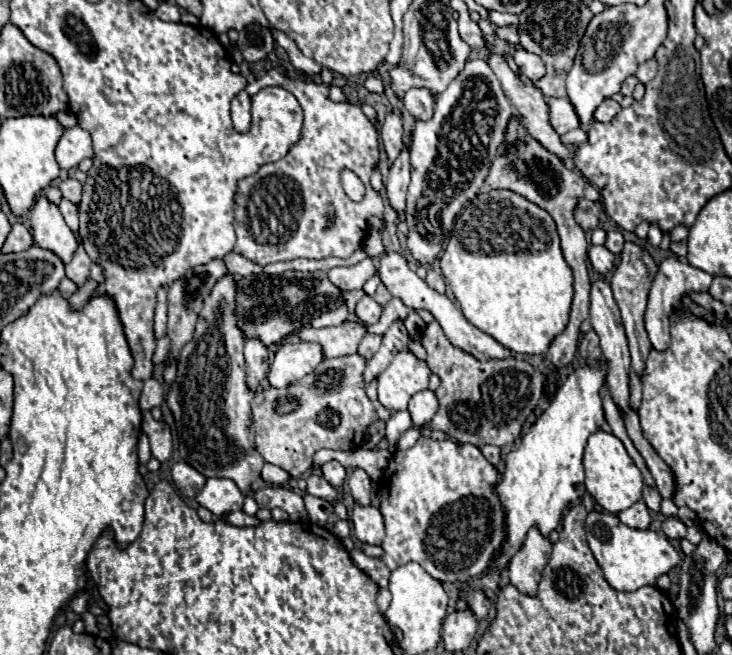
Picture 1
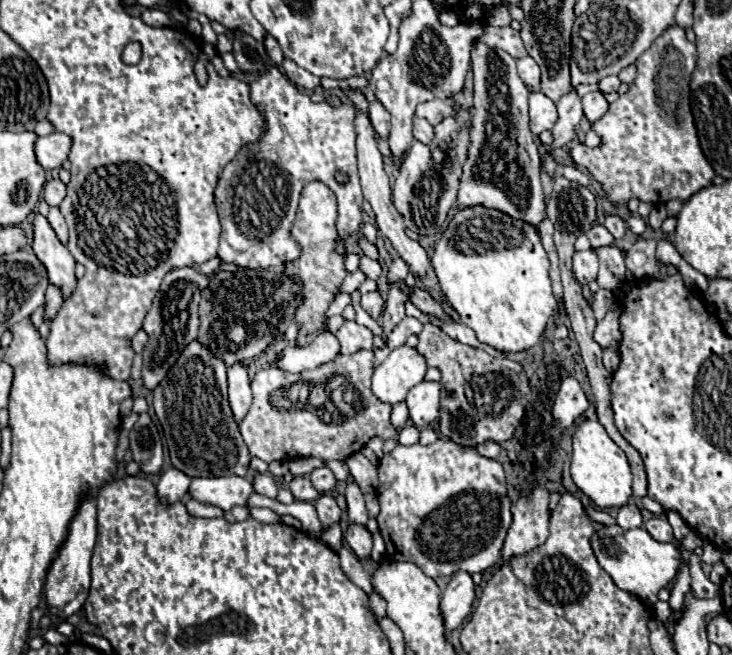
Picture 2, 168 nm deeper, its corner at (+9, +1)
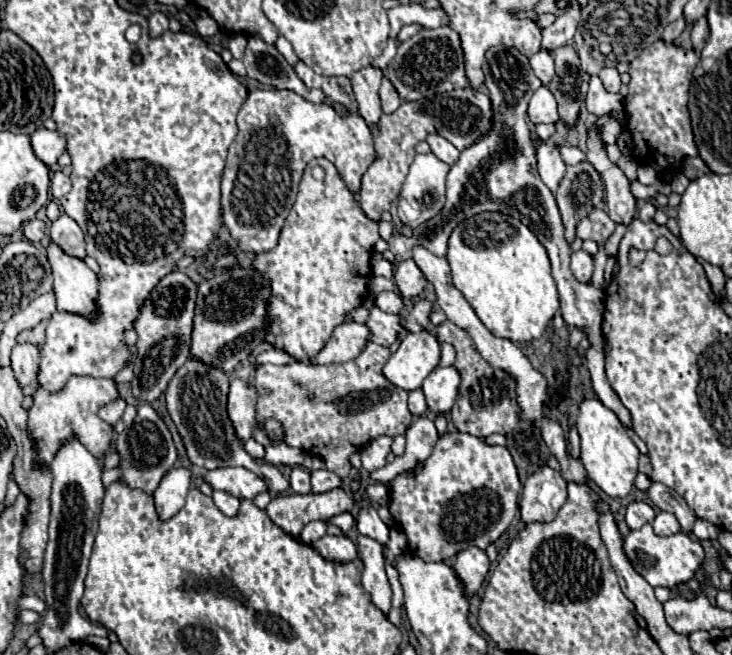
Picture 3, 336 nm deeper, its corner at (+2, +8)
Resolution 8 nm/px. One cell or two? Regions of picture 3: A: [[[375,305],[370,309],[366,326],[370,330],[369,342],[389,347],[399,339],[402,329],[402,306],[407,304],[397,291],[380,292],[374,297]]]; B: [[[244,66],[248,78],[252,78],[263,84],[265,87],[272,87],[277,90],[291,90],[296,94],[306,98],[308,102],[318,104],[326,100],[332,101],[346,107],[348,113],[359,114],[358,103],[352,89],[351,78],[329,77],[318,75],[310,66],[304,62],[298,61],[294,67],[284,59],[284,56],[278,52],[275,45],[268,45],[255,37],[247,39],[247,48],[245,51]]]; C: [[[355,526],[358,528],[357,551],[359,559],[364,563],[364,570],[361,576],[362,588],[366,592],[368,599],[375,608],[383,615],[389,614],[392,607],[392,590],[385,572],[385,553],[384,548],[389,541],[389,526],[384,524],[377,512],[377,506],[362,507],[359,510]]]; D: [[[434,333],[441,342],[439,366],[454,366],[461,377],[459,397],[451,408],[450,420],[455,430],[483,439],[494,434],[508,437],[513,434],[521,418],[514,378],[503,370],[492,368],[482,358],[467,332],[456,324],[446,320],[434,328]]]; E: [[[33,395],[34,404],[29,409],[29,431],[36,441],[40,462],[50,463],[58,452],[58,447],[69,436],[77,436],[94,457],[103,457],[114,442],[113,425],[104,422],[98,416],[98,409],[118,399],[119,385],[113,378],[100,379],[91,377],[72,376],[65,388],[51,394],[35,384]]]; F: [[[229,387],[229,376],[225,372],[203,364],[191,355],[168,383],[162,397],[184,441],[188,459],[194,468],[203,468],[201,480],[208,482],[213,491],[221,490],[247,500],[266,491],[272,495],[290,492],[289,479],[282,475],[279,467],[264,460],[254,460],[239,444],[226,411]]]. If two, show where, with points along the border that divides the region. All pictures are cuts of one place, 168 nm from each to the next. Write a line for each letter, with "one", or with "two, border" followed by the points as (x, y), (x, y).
A: two, border (375, 304), (384, 311), (401, 314)
B: two, border (293, 67), (297, 76), (308, 87), (319, 89), (327, 99)
C: two, border (359, 535), (367, 535), (384, 547)
D: two, border (441, 343), (449, 343), (455, 349), (453, 365)
E: one
F: two, border (204, 472), (220, 466), (240, 465), (253, 471), (270, 490)

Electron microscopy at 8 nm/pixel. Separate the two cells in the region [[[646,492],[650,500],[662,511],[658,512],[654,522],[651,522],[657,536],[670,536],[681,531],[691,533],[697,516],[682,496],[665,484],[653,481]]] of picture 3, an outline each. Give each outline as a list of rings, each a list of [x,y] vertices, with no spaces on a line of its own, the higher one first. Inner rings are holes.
[[[651,481],[650,487],[647,488],[646,492],[650,500],[652,500],[661,511],[671,512],[676,516],[680,523],[681,531],[691,533],[697,516],[695,512],[688,507],[686,500],[682,499],[682,496],[678,495],[672,488],[665,486],[665,484],[653,481]]]
[[[658,512],[654,522],[651,522],[651,526],[657,536],[665,537],[681,532],[681,526],[678,519],[671,512]]]

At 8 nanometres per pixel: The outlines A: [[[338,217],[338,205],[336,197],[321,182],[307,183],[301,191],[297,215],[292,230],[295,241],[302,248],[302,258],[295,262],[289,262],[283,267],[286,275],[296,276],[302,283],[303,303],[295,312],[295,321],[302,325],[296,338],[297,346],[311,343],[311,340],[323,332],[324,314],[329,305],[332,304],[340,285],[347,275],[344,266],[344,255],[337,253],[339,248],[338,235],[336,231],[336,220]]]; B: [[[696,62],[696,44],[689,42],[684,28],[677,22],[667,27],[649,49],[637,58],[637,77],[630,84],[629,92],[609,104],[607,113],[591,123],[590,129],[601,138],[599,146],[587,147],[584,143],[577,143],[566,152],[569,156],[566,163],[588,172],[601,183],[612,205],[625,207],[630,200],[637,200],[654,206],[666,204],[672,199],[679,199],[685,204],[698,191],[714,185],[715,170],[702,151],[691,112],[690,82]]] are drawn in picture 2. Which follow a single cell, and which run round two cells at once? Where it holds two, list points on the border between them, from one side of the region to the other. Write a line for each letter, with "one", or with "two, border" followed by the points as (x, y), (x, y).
A: one
B: one

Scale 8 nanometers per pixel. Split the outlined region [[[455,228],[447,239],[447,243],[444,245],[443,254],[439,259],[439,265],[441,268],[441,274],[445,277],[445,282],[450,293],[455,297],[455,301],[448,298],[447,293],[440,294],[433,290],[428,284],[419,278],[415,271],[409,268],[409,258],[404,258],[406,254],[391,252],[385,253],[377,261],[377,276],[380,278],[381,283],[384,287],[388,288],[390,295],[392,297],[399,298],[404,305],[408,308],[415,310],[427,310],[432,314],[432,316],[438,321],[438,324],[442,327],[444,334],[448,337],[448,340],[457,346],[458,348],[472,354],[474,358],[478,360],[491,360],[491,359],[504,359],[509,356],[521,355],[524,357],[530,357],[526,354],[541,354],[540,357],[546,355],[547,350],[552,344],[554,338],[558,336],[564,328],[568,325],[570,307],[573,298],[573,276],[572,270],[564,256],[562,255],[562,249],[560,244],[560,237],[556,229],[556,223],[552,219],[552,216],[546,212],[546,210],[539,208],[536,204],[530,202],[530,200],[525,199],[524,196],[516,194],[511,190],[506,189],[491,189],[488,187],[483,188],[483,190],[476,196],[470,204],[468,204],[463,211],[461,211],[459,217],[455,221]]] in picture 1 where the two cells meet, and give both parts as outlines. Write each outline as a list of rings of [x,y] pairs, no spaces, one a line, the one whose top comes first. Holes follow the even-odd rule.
[[[485,187],[480,194],[461,211],[455,222],[455,228],[451,236],[449,236],[449,239],[447,239],[447,243],[444,245],[444,253],[439,259],[439,265],[441,268],[440,272],[445,277],[448,290],[455,297],[455,301],[457,301],[460,306],[466,320],[474,324],[474,326],[482,330],[482,332],[486,332],[486,334],[492,336],[496,342],[502,344],[504,348],[512,351],[515,355],[524,357],[530,357],[526,354],[541,354],[540,357],[546,355],[554,338],[564,331],[564,328],[568,325],[573,298],[572,270],[562,255],[560,237],[552,216],[550,216],[546,210],[539,208],[536,204],[530,202],[530,200],[525,199],[524,196],[516,194],[516,192],[506,189],[491,189]]]
[[[396,252],[385,253],[377,261],[377,276],[382,281],[381,283],[384,284],[384,287],[388,288],[392,297],[399,298],[404,302],[404,305],[410,309],[412,308],[414,312],[420,309],[430,312],[454,346],[468,352],[468,354],[472,354],[474,358],[478,358],[480,361],[504,359],[513,356],[512,351],[507,350],[502,344],[496,342],[492,336],[468,322],[464,314],[462,314],[457,301],[448,298],[447,293],[440,294],[440,292],[436,292],[422,278],[419,278],[416,272],[409,268],[410,260],[408,256],[404,258],[405,256],[406,254]]]

